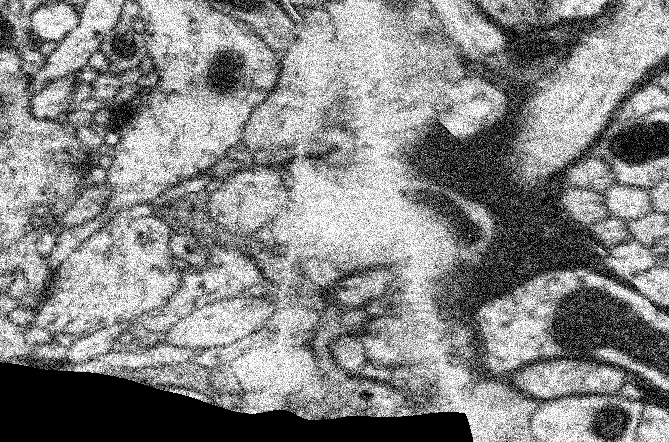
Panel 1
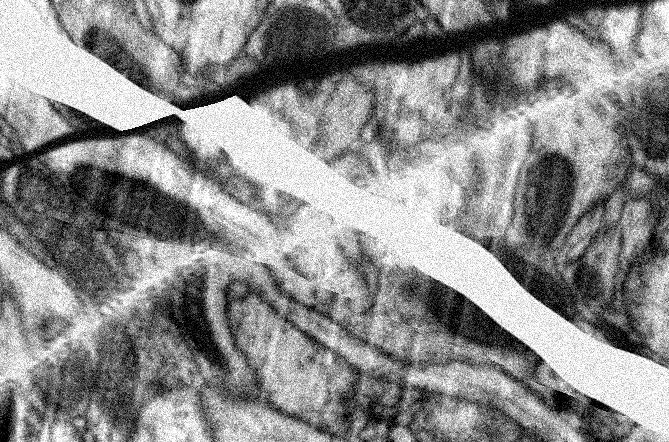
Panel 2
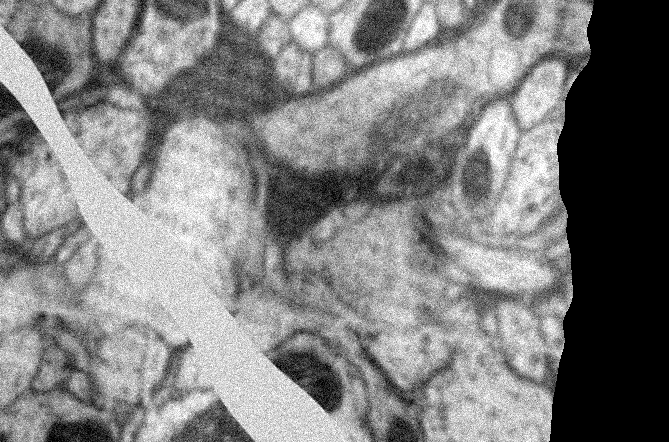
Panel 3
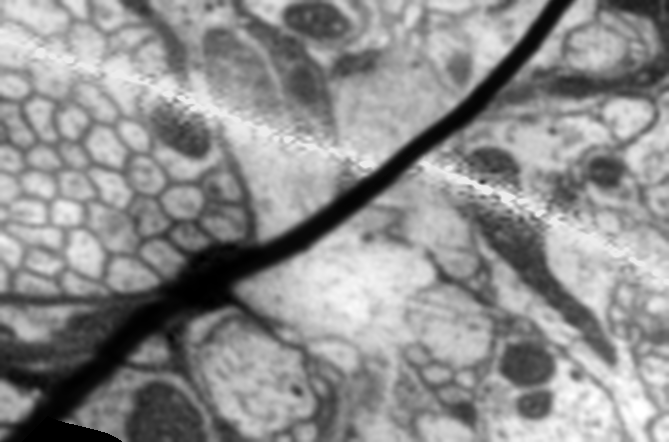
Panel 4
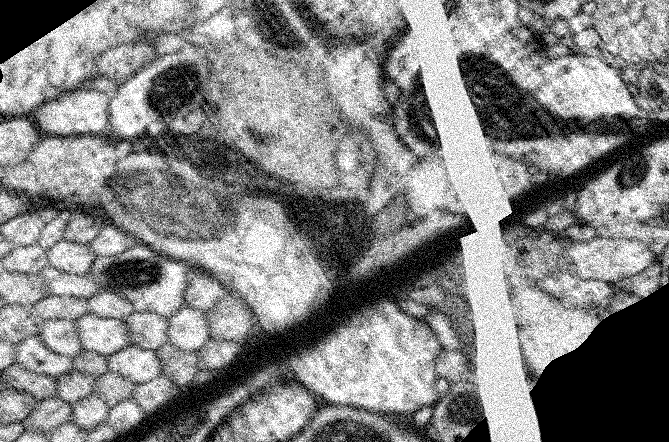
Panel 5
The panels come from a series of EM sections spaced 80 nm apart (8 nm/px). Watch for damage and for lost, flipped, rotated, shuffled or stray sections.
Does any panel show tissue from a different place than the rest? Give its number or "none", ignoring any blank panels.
2

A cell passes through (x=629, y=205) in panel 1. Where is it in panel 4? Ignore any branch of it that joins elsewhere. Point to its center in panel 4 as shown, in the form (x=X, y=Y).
(x=180, y=203)

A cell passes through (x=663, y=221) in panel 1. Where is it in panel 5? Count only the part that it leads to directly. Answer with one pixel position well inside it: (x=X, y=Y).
(x=178, y=367)

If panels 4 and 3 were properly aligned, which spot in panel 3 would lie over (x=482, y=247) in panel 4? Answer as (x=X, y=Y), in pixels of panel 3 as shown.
(x=199, y=394)

